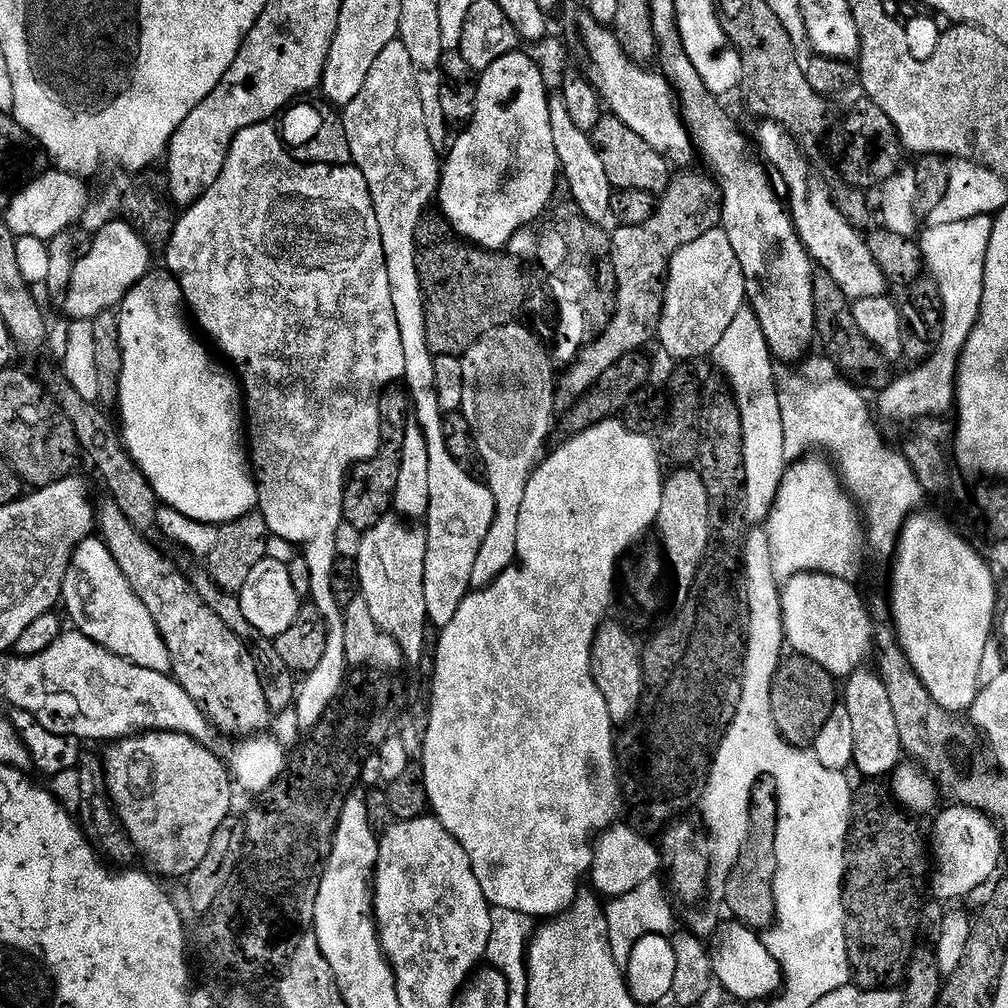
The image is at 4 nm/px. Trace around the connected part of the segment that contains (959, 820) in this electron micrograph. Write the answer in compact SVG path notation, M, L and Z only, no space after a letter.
M963 806L947 807L941 807L935 813L937 816L932 824L932 836L930 832L930 892L940 900L960 900L978 891L999 870L1000 859L1004 856L1004 840L1000 837L1001 829L996 821L983 812Z

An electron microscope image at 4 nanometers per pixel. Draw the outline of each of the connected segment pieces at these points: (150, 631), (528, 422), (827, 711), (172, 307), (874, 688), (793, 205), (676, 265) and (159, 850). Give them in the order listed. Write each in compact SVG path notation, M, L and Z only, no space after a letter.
M99 538L84 540L72 554L66 570L62 608L72 619L71 627L86 634L98 646L142 666L146 670L167 673L172 667L172 655L166 650L166 642L150 618L150 610L142 606L142 598L134 594L126 574L114 562L114 554Z
M513 322L502 326L498 330L490 330L490 334L486 334L478 342L474 342L474 346L470 346L470 350L466 350L461 359L462 366L462 404L459 411L462 413L462 418L467 422L468 428L472 432L473 438L476 439L476 450L482 464L485 464L484 472L486 483L490 494L494 494L494 522L490 526L490 530L486 534L486 542L482 544L482 550L478 552L478 558L474 562L474 574L472 575L472 588L479 590L490 586L497 580L510 565L516 563L516 551L518 550L518 514L522 514L522 498L526 498L526 486L530 482L533 471L538 463L538 450L542 442L546 441L545 433L548 431L548 421L552 416L552 408L554 407L554 389L552 389L552 377L555 376L553 371L549 371L547 360L544 359L543 349L545 348L545 341L541 337L529 335L522 330L524 324L520 322Z
M795 654L789 655L781 663L777 676L775 710L784 739L797 746L811 745L820 730L820 724L825 724L826 718L830 718L830 714L838 707L837 681L825 668L818 666L818 662Z
M167 270L156 271L143 276L118 308L122 350L118 405L120 439L130 458L149 480L163 507L173 508L186 518L203 524L229 524L249 516L258 508L256 477L246 443L246 405L242 385L227 367L224 369L208 353L209 345L194 331L175 276Z
M861 670L847 677L842 688L842 706L850 710L850 723L854 729L855 771L860 771L864 778L884 778L896 771L902 760L898 725L894 722L894 710L890 707L890 694L880 681L875 671Z
M766 120L759 126L761 128L756 132L756 140L761 148L759 151L762 156L764 151L763 159L771 165L774 172L776 167L775 175L784 179L784 188L788 191L786 207L792 213L792 224L808 255L823 271L830 274L830 278L834 278L834 282L838 282L838 286L842 286L842 294L846 294L849 301L885 295L889 291L887 288L890 288L890 281L884 276L882 266L874 262L874 254L870 254L870 246L861 229L842 218L838 206L832 200L831 187L827 183L823 184L812 173L812 168L808 165L809 157L781 124Z
M723 228L710 230L702 238L689 240L670 262L658 344L676 362L711 357L718 342L722 342L722 334L734 322L734 314L745 306L746 278L742 274L742 262L738 262L738 254L734 254L734 246L730 246L730 238L726 238Z
M142 732L109 743L107 748L108 753L103 753L102 759L108 796L116 807L120 827L131 838L139 859L144 859L153 873L161 872L156 873L161 877L187 878L198 862L206 858L206 850L210 850L210 842L214 842L218 826L222 826L222 822L233 811L234 781L225 761L221 757L219 760L209 745L199 744L181 732Z

